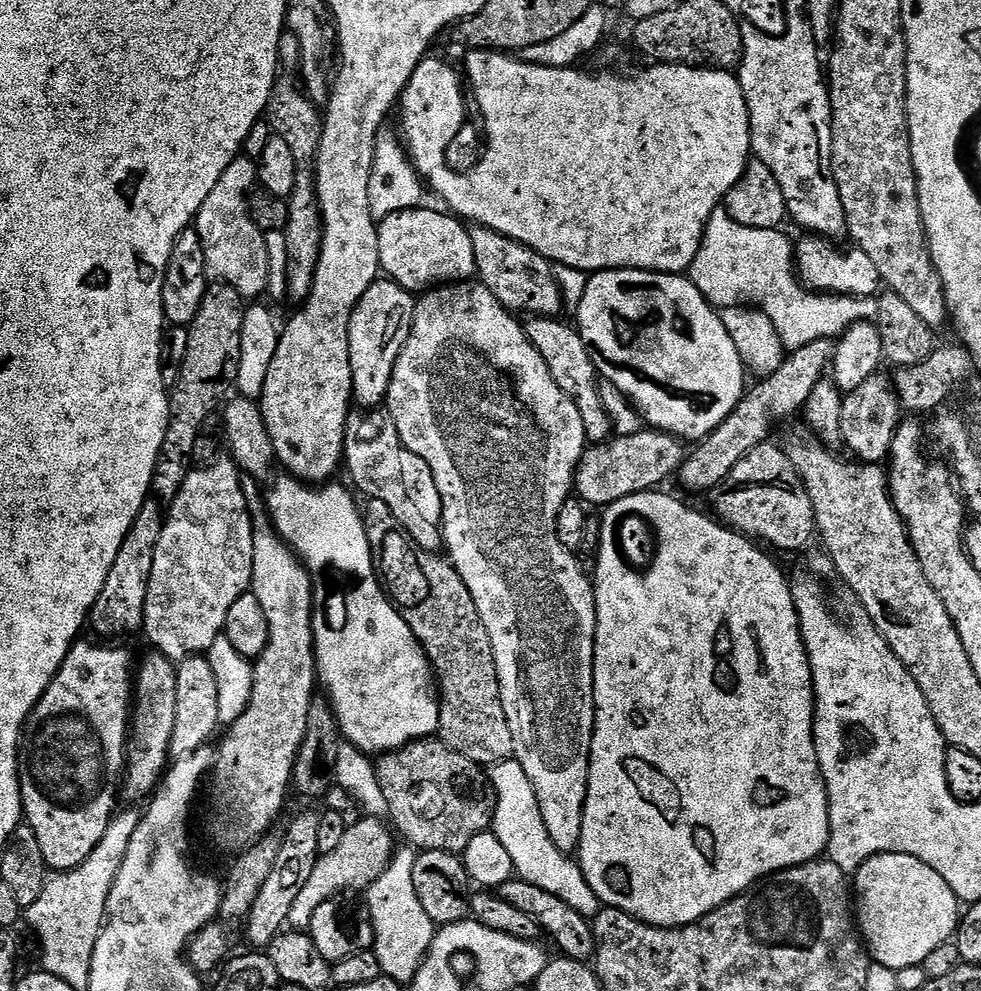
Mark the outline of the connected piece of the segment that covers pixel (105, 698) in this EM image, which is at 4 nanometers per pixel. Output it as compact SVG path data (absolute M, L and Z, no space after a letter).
M77 642L68 651L68 657L60 667L60 675L53 680L40 703L36 705L34 713L34 724L36 720L36 733L32 736L32 749L27 749L26 763L20 773L20 793L24 802L24 820L37 835L39 849L45 856L47 867L52 870L67 870L77 868L102 842L106 830L112 824L112 818L117 811L116 795L122 792L122 781L124 779L124 765L126 763L126 749L128 746L128 734L130 731L130 713L134 703L134 660L124 648L107 648L104 644L84 644Z

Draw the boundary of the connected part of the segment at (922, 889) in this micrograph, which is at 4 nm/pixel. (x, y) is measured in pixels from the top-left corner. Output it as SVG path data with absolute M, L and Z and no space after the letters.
M902 854L872 856L854 876L854 919L867 955L875 963L877 960L891 970L918 968L955 937L962 920L962 904L956 899L956 892L946 886L946 878L938 870L930 870L926 862Z

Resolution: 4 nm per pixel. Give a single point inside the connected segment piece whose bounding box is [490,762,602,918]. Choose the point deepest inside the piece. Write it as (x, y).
(518, 824)

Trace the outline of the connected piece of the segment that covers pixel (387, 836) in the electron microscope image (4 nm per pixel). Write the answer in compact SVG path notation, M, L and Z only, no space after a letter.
M363 819L357 824L349 823L345 830L345 837L342 838L342 843L338 845L338 848L333 853L326 853L317 859L314 874L310 874L310 882L306 882L306 886L298 894L294 906L290 906L288 924L293 929L311 929L314 910L318 910L318 906L322 906L322 902L345 894L363 893L387 871L388 865L392 863L394 857L393 829L387 823L382 824L384 822L381 819Z

